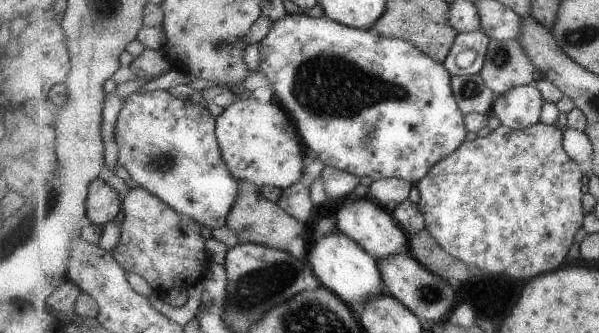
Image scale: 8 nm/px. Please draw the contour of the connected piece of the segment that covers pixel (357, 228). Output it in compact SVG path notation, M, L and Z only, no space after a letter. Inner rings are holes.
M370 197L344 203L338 209L336 219L335 227L337 227L338 231L357 241L367 253L370 253L378 260L387 259L391 255L410 252L411 236L398 225L394 217L387 213L385 207L381 207L381 205L377 207L375 201L371 201Z

